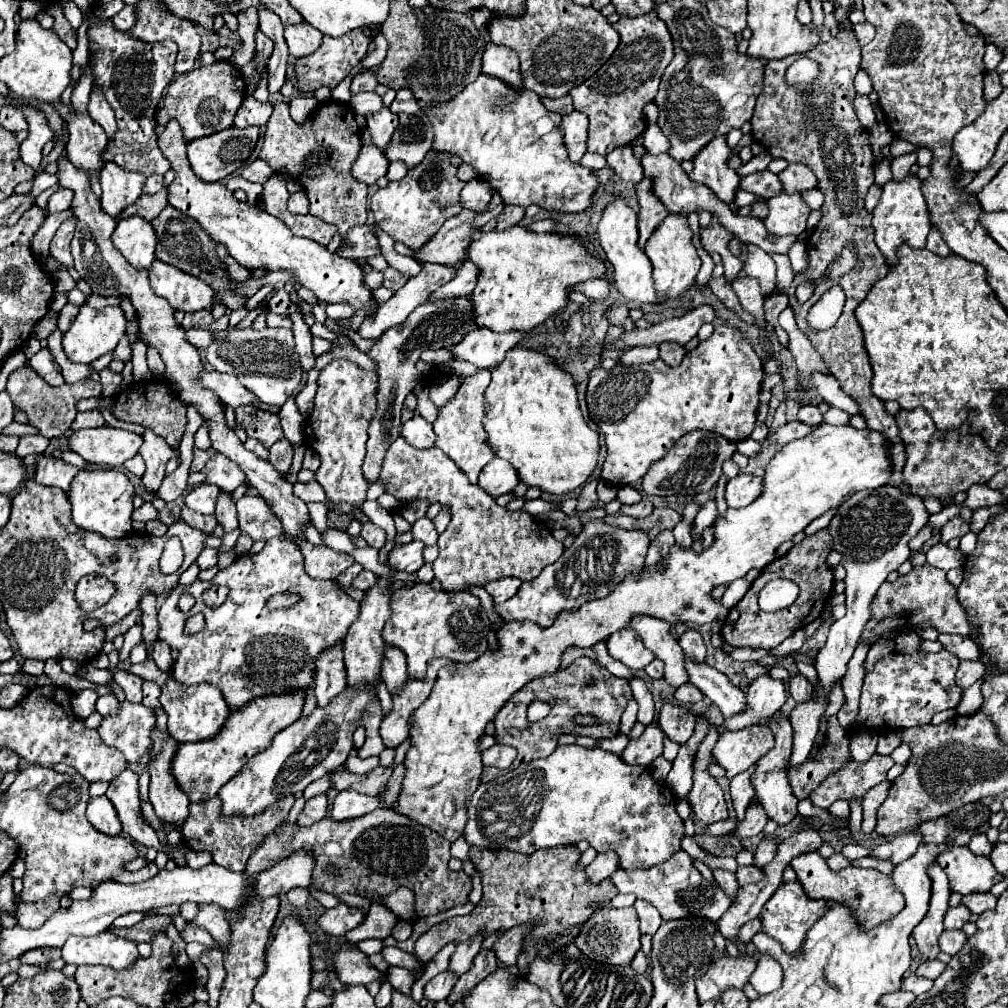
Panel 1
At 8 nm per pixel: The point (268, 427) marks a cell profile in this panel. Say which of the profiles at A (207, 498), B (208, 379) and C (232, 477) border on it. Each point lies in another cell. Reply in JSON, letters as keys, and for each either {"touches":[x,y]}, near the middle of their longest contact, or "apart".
{"A":"apart","B":{"touches":[257,406]},"C":"apart"}

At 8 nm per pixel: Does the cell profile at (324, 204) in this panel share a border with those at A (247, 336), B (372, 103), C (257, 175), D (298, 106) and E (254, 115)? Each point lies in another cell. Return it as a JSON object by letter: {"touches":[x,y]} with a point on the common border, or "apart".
{"A":"apart","B":{"touches":[352,108]},"C":{"touches":[267,164]},"D":{"touches":[301,121]},"E":{"touches":[270,115]}}

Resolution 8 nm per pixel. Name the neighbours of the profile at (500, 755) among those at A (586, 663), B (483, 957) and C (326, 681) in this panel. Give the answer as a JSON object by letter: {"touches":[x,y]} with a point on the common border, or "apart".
{"A":{"touches":[512,747]},"B":"apart","C":"apart"}

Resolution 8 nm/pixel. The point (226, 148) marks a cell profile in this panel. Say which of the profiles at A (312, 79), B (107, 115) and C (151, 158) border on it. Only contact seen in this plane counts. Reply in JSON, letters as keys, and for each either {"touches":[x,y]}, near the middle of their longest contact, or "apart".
{"A":"apart","B":"apart","C":"apart"}

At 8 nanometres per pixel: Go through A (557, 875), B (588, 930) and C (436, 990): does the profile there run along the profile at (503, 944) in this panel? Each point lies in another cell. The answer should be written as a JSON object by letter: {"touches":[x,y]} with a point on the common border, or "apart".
{"A":{"touches":[521,945]},"B":"apart","C":"apart"}

